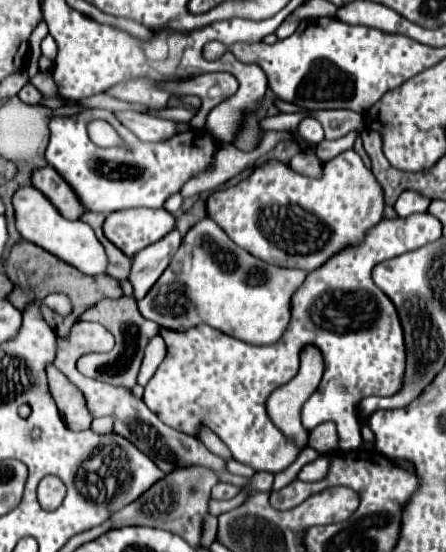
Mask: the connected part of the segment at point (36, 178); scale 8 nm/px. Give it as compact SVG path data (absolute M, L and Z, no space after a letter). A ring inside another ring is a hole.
M45 166L45 168L39 168L33 172L33 186L43 190L43 194L47 194L51 202L55 202L55 206L67 220L79 220L85 212L89 212L81 204L75 190L51 166Z

